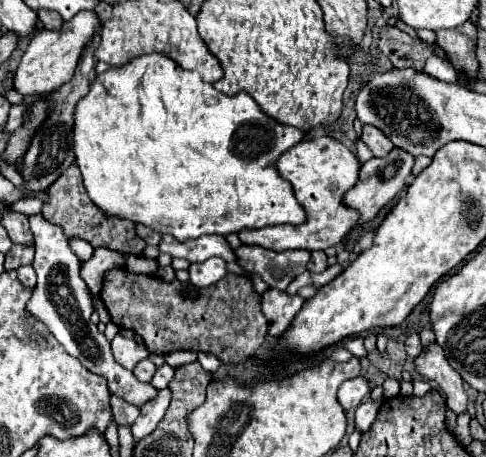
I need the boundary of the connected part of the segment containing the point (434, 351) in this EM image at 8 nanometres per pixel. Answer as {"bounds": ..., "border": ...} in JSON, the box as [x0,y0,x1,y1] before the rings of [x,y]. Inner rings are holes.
{"bounds":[414,343,468,413],"border":[[[430,343],[428,347],[424,347],[424,351],[416,357],[414,363],[420,375],[440,385],[446,395],[446,405],[454,413],[466,411],[468,397],[462,387],[462,377],[450,367],[450,363],[446,363],[446,355],[442,353],[442,347],[438,347],[438,343]]]}

